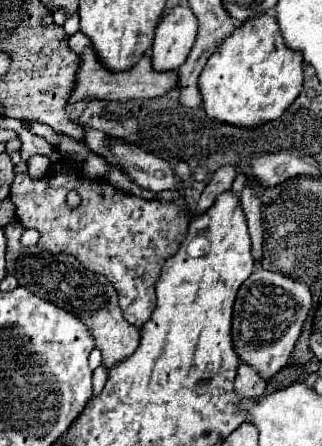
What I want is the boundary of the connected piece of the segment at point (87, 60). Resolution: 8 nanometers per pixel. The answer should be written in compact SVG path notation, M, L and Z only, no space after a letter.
M88 46L88 50L84 50L80 54L80 70L76 72L76 82L74 82L74 88L72 88L72 94L70 94L68 102L72 102L72 104L80 102L80 100L116 100L116 102L126 102L126 100L132 100L132 98L164 96L174 86L178 86L176 72L154 72L148 54L142 56L140 62L128 72L110 72L110 70L106 70L100 64L94 48Z

